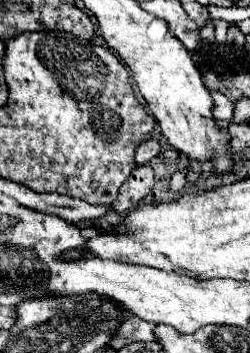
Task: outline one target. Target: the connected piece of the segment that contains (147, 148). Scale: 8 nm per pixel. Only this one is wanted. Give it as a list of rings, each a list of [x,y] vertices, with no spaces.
[[[147,139],[145,143],[141,143],[141,147],[137,147],[137,157],[135,157],[135,159],[137,159],[139,165],[145,165],[145,163],[151,161],[153,157],[157,157],[159,151],[161,151],[159,141],[155,141],[155,139]]]

